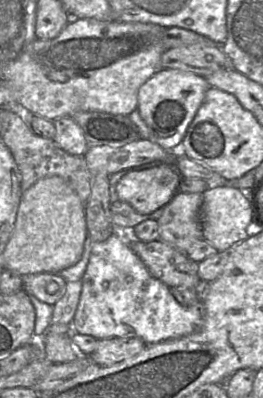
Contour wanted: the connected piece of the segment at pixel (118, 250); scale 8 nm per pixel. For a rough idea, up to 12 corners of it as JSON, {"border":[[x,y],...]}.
{"border":[[128,236],[92,244],[73,332],[146,344],[196,331]]}

